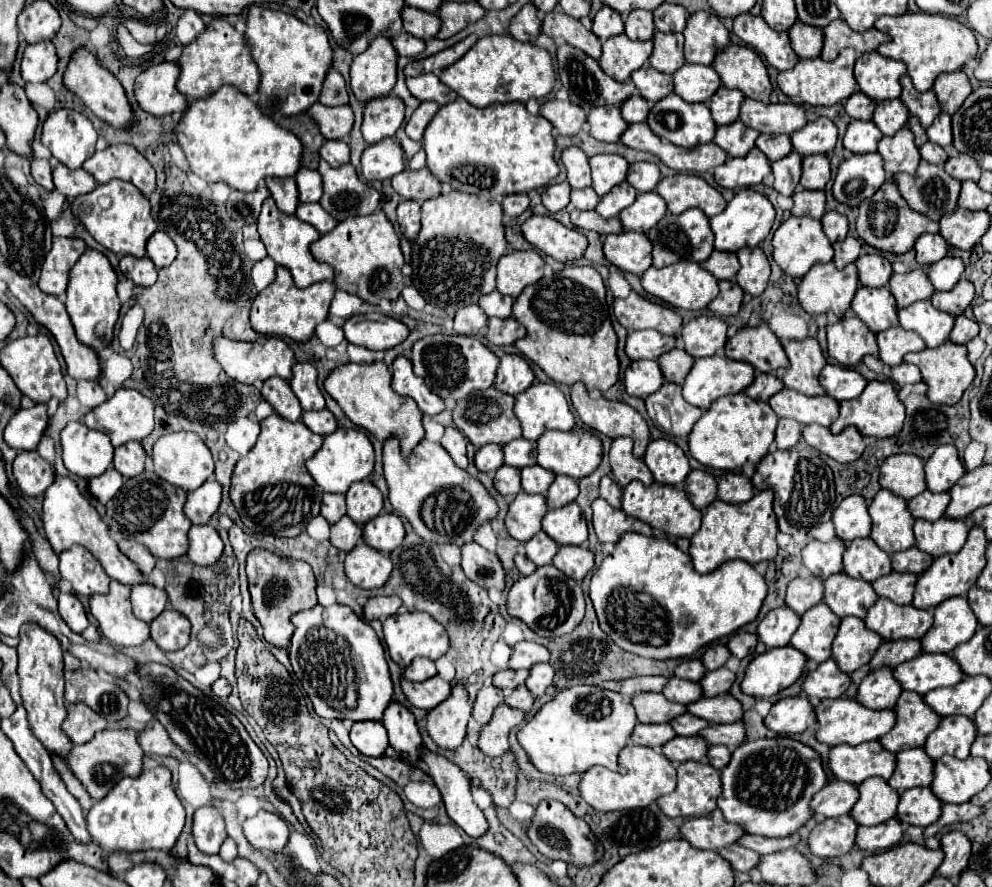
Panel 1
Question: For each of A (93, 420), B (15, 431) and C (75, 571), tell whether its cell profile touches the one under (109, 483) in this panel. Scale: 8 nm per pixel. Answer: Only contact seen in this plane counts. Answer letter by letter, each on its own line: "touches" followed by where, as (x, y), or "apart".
A: apart
B: apart
C: apart

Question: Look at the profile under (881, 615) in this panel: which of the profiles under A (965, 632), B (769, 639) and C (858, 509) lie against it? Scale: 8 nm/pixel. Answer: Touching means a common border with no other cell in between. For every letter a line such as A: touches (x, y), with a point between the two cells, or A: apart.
A: touches (931, 625)
B: apart
C: apart

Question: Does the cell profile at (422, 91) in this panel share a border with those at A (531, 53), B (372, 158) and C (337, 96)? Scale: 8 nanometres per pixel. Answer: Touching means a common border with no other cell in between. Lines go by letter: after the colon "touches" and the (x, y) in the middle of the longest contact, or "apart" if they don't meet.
A: touches (447, 86)
B: apart
C: apart

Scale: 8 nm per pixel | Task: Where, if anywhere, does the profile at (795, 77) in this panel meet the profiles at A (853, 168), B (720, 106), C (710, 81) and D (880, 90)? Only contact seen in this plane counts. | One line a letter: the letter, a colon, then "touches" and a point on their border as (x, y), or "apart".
A: apart
B: apart
C: apart
D: touches (853, 73)

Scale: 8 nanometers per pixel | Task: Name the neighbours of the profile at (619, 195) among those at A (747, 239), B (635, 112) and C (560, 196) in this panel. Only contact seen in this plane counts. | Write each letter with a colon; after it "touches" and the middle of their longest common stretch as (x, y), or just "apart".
A: apart
B: apart
C: apart

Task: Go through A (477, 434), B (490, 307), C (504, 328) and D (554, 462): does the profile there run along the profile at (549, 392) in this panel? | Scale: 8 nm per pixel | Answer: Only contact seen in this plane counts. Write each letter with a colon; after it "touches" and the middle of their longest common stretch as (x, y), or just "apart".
A: touches (516, 416)
B: apart
C: apart
D: touches (554, 430)

